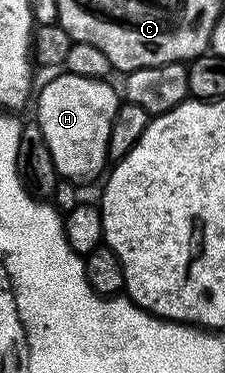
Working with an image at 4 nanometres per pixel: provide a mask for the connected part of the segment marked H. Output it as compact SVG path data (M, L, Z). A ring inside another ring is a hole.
M66 71L63 72L64 75L60 75L52 80L50 80L42 89L38 97L38 117L36 117L36 124L40 126L41 133L44 135L45 142L48 143L48 149L50 154L52 154L54 169L57 171L58 175L61 178L66 179L76 179L78 177L86 177L94 173L101 171L105 161L108 161L109 156L109 143L110 143L110 133L116 123L117 115L119 114L118 110L118 97L120 101L120 95L117 91L117 88L114 88L108 83L109 80L97 77L86 77L78 76L75 73Z

